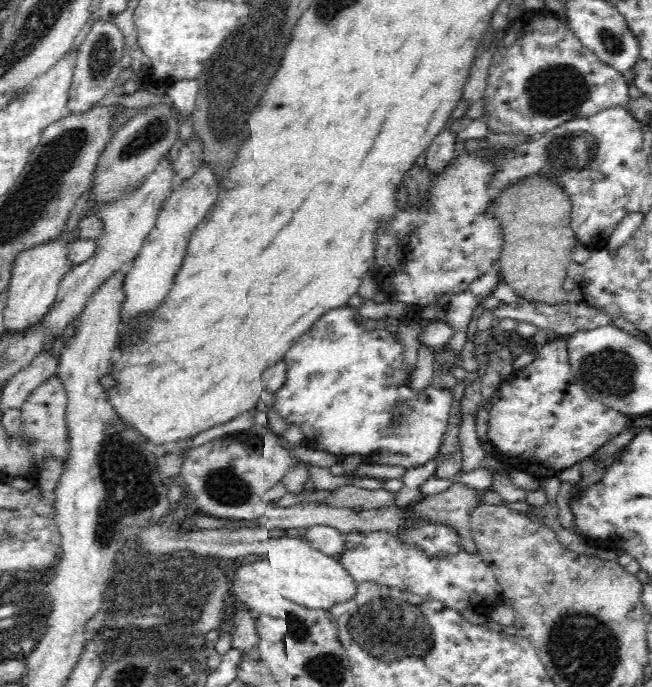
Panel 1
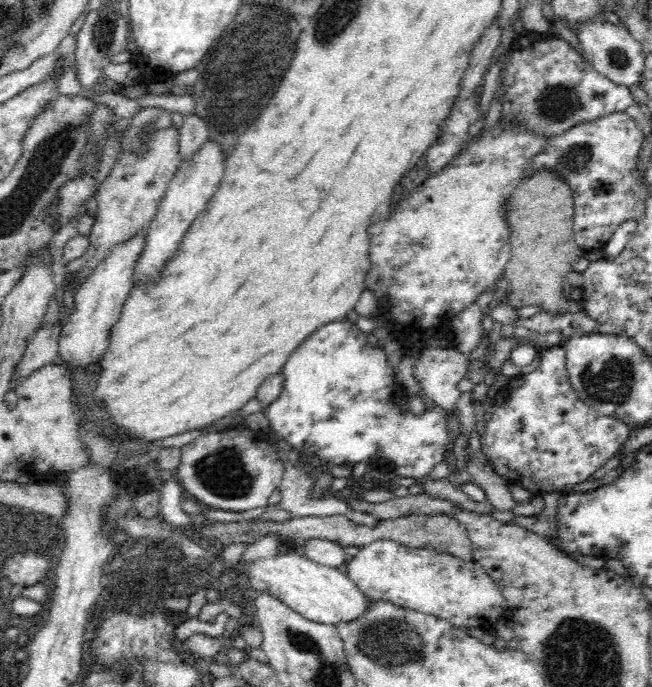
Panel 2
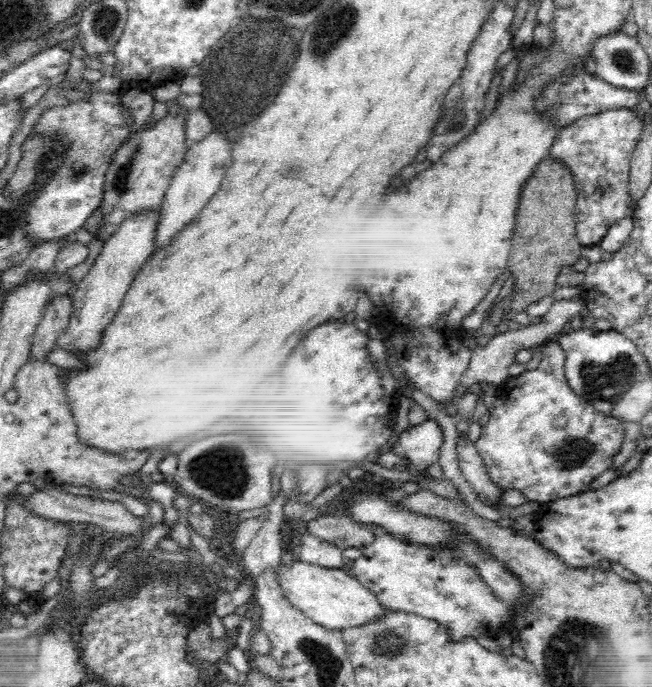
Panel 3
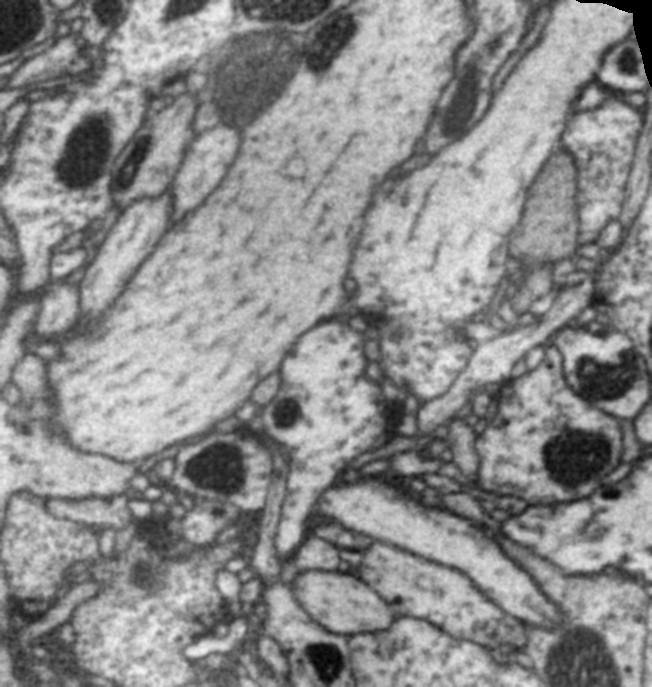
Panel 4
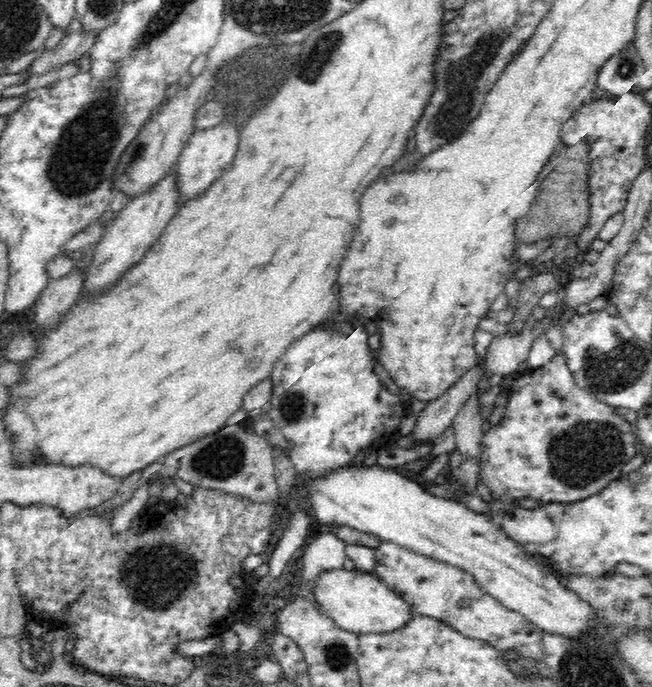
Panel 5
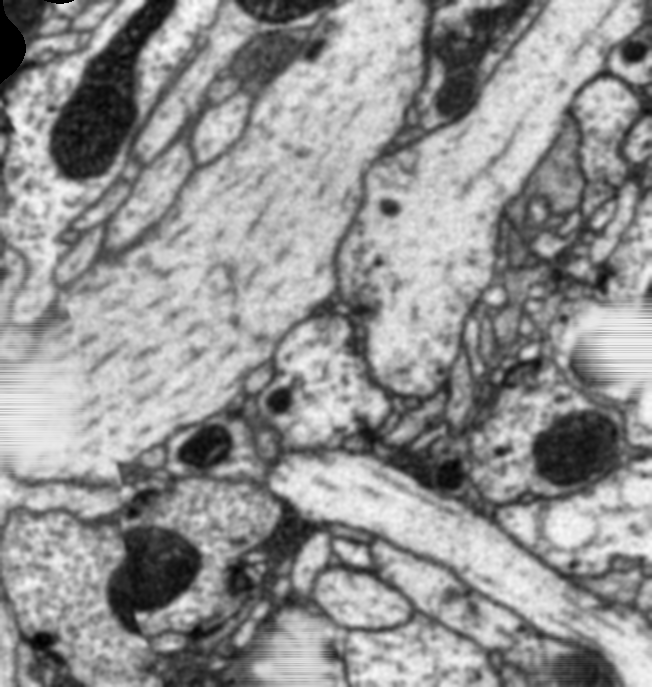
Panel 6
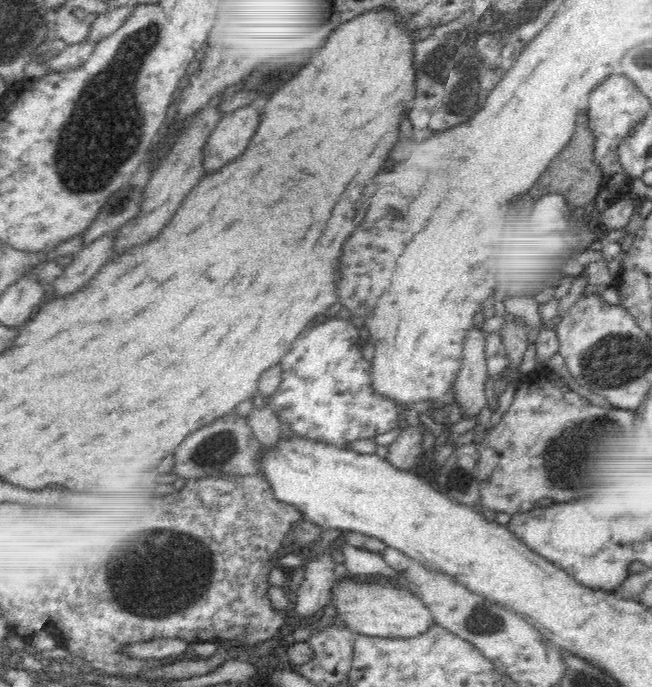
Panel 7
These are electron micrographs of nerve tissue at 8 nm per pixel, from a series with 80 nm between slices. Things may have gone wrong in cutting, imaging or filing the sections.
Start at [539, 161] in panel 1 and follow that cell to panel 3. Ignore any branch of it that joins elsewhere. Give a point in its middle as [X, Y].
[597, 151]

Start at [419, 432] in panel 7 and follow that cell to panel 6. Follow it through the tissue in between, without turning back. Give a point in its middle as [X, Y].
[416, 421]

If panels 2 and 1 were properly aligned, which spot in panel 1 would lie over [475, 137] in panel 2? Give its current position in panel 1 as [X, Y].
[475, 126]

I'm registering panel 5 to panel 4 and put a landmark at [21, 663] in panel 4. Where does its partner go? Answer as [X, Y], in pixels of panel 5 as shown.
[28, 657]

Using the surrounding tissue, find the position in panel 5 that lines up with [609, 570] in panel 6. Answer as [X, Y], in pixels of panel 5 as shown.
[620, 577]

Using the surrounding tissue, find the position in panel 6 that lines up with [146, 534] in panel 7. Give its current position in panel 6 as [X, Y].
[137, 529]

